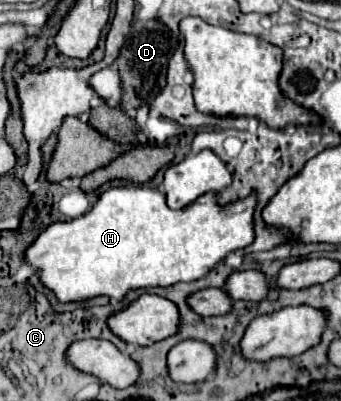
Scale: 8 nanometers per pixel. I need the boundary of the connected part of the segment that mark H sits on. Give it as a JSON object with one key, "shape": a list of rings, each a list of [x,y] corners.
{"shape":[[[149,186],[109,188],[109,190],[105,190],[105,192],[99,196],[97,204],[95,204],[87,214],[83,214],[81,218],[75,218],[75,220],[71,220],[71,222],[55,222],[55,224],[51,224],[45,232],[41,232],[41,236],[27,248],[25,260],[27,260],[31,266],[37,266],[37,268],[39,268],[39,278],[41,278],[41,282],[43,282],[49,290],[53,290],[55,296],[57,296],[61,302],[75,302],[75,300],[85,300],[85,298],[93,298],[93,296],[109,296],[109,298],[121,300],[129,290],[149,288],[149,286],[173,286],[173,284],[177,284],[177,282],[199,280],[199,278],[203,278],[207,272],[211,272],[219,262],[223,262],[227,254],[249,246],[249,244],[255,240],[255,224],[253,224],[255,206],[257,206],[257,194],[255,194],[255,192],[251,192],[249,196],[241,198],[241,200],[229,202],[229,204],[225,204],[225,206],[219,204],[217,194],[205,194],[205,196],[201,196],[199,200],[195,200],[191,206],[185,206],[183,210],[171,210],[171,208],[167,206],[165,194],[163,194],[161,190],[155,190],[155,188],[149,188]]]}

